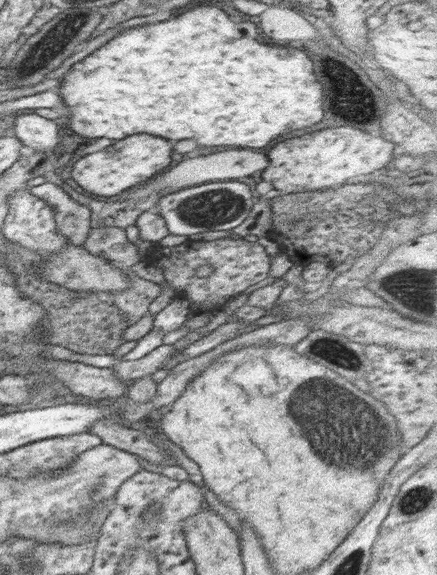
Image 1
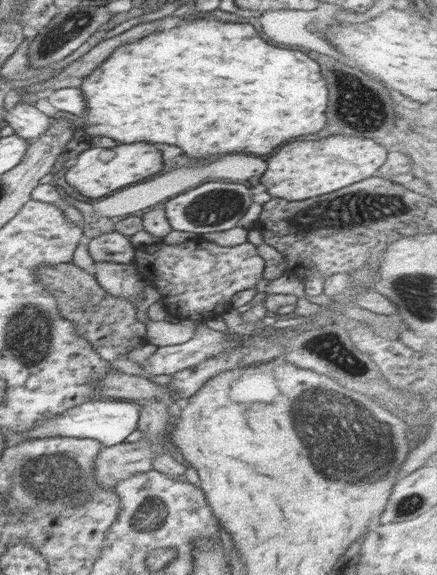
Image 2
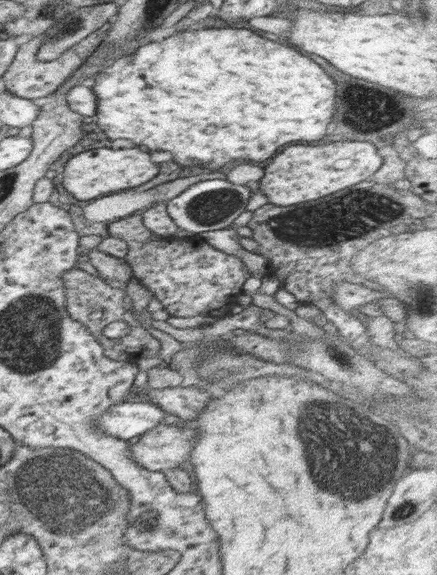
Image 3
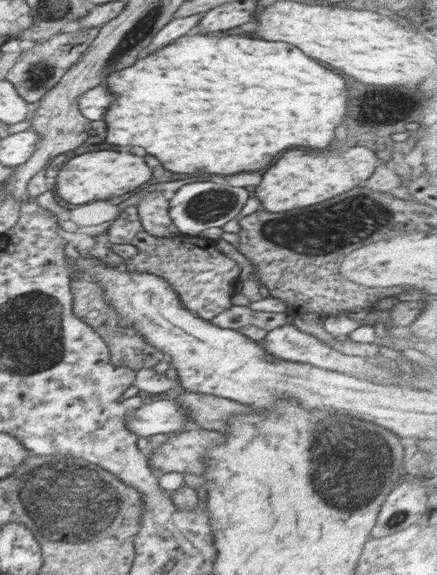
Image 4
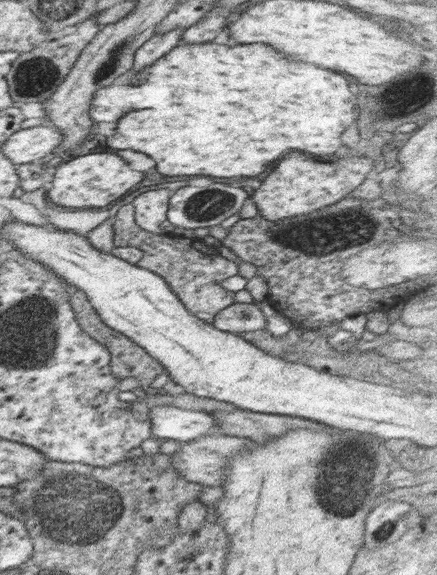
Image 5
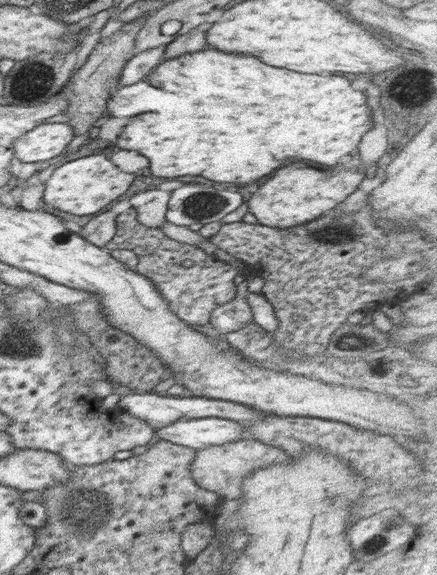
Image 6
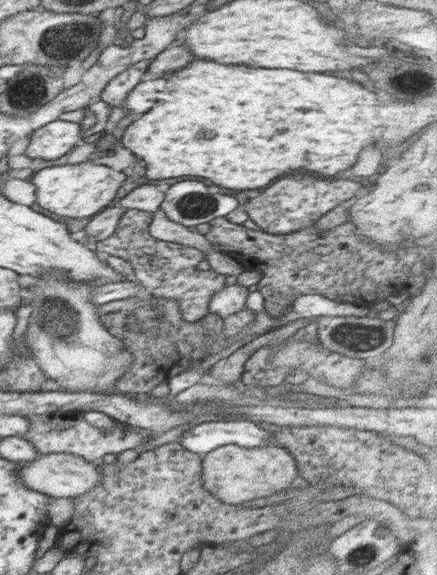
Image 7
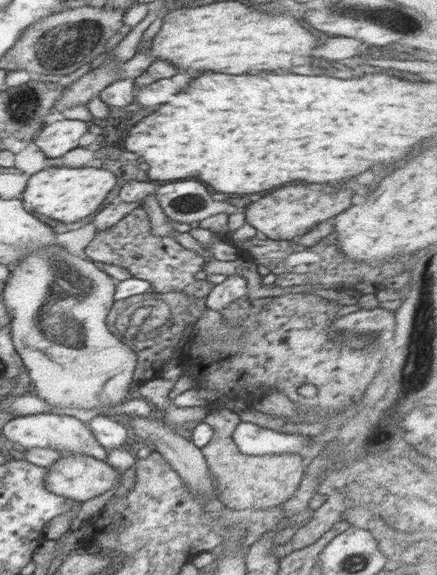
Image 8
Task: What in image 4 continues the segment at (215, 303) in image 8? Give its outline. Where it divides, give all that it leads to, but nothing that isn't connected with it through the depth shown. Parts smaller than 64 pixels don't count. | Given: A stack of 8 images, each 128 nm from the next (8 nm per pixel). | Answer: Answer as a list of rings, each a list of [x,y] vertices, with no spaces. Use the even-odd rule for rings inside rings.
[[[232,306],[212,319],[211,324],[234,331],[244,326],[258,326],[264,332],[271,332],[284,324],[291,324],[292,317],[285,313],[255,312],[249,306]]]

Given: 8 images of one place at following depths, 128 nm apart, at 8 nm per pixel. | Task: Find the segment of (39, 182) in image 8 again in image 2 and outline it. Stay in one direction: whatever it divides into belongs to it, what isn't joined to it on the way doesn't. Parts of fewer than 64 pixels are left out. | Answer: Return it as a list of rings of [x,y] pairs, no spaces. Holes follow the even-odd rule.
[[[146,142],[119,144],[114,148],[92,148],[76,152],[76,156],[70,160],[70,169],[64,174],[64,178],[80,194],[88,198],[98,198],[154,177],[154,174],[162,170],[163,161],[162,154]]]

